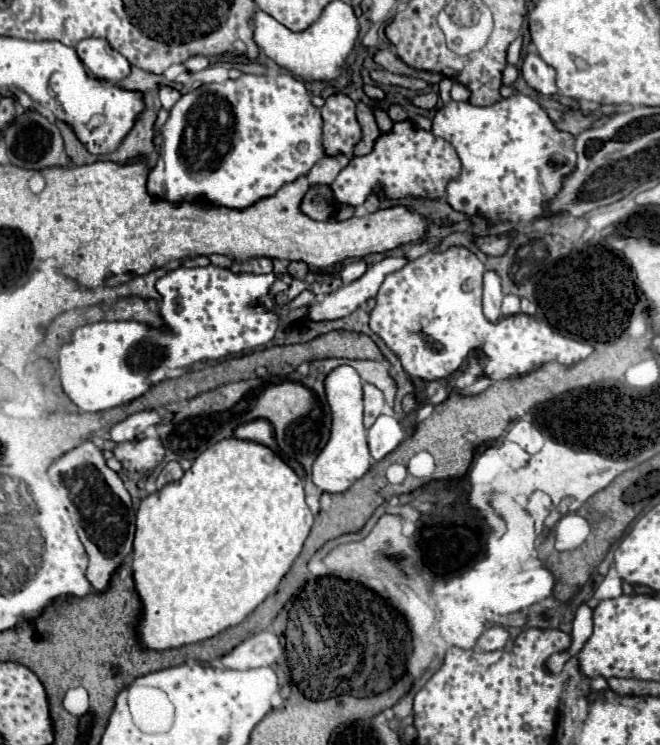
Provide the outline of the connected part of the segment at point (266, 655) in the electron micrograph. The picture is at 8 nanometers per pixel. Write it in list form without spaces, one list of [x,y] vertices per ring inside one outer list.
[[[262,630],[224,654],[220,662],[224,664],[224,668],[230,670],[250,670],[260,666],[272,666],[280,656],[282,646],[278,636],[272,630]]]

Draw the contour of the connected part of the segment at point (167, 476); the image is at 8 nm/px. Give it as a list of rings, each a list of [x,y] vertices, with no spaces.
[[[168,462],[168,464],[164,466],[164,470],[160,472],[160,476],[158,476],[158,480],[156,480],[156,486],[162,488],[162,486],[166,486],[166,484],[170,484],[170,482],[176,482],[176,480],[182,478],[182,474],[184,474],[184,470],[180,468],[178,462]]]

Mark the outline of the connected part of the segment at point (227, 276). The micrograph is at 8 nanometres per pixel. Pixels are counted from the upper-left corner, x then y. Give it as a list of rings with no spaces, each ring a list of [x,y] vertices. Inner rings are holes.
[[[214,264],[200,268],[178,266],[166,272],[156,280],[156,290],[160,294],[158,312],[164,320],[164,326],[154,328],[136,320],[122,320],[96,322],[78,328],[72,334],[70,342],[62,346],[58,356],[64,392],[82,412],[100,412],[128,404],[134,398],[142,396],[150,386],[162,382],[168,370],[184,368],[200,360],[218,360],[268,344],[280,326],[280,316],[274,310],[266,310],[266,306],[260,306],[260,300],[270,292],[274,280],[274,274],[234,274],[230,268],[220,268]]]

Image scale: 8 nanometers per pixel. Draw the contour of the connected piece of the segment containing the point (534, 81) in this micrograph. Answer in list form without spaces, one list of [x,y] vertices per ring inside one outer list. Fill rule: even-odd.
[[[528,54],[524,58],[524,64],[522,64],[522,76],[524,80],[534,88],[538,90],[540,94],[546,94],[546,96],[552,96],[558,92],[556,88],[556,82],[554,82],[554,70],[538,56],[538,54]]]

